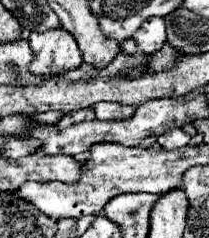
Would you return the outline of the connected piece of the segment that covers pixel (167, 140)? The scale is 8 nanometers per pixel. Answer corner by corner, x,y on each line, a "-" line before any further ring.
171,129
169,133
163,133
163,135
159,135
157,137
157,141
159,141
159,145
163,147
163,149
177,149
177,147
183,147
183,145
187,145
189,143
189,135
183,131
183,129

